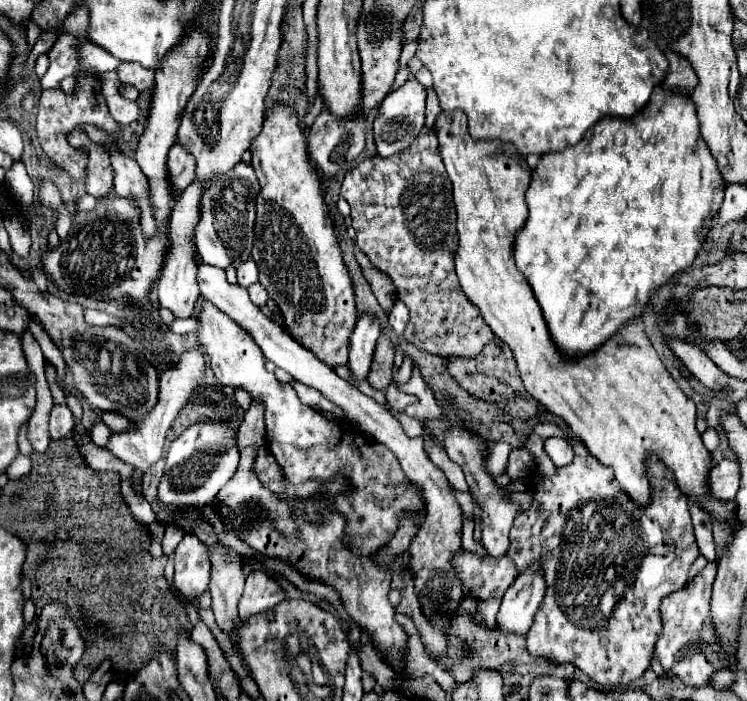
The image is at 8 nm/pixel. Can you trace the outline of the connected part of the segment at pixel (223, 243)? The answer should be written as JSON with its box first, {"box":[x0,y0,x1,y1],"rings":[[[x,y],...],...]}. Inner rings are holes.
{"box":[196,161,260,269],"rings":[[[244,161],[236,163],[234,169],[220,175],[218,181],[202,197],[202,221],[196,229],[196,245],[200,259],[210,265],[228,269],[230,265],[240,265],[250,259],[254,243],[254,223],[256,223],[256,195],[260,193],[260,183],[252,165]]]}

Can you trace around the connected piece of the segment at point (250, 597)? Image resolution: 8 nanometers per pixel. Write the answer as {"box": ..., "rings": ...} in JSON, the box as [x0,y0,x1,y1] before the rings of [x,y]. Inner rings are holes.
{"box":[238,569,284,619],"rings":[[[252,569],[246,577],[244,595],[240,597],[238,613],[242,619],[250,619],[252,615],[258,615],[260,611],[268,611],[268,607],[274,607],[284,599],[278,583],[262,569]]]}

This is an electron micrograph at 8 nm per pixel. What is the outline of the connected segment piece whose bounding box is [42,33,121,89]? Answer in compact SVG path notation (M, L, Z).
M62 33L58 37L48 57L50 57L50 67L42 77L42 89L58 87L64 77L74 75L78 69L99 75L116 70L121 63L112 55L108 55L108 51L104 51L94 43L88 43L88 41L82 43L68 33Z

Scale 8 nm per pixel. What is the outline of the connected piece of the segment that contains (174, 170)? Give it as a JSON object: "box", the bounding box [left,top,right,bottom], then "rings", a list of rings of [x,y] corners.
{"box":[168,145,194,195],"rings":[[[172,145],[168,153],[168,177],[174,195],[184,191],[194,179],[194,157],[188,155],[180,145]]]}

